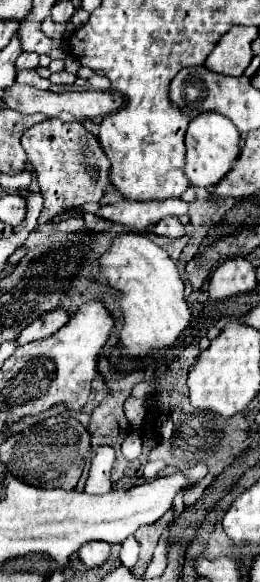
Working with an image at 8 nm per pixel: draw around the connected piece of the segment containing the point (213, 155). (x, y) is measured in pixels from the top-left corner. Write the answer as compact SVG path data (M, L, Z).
M206 112L198 114L190 120L190 126L186 130L186 166L184 172L194 186L214 186L218 184L228 172L234 160L240 154L240 132L238 128L222 114L218 112Z

